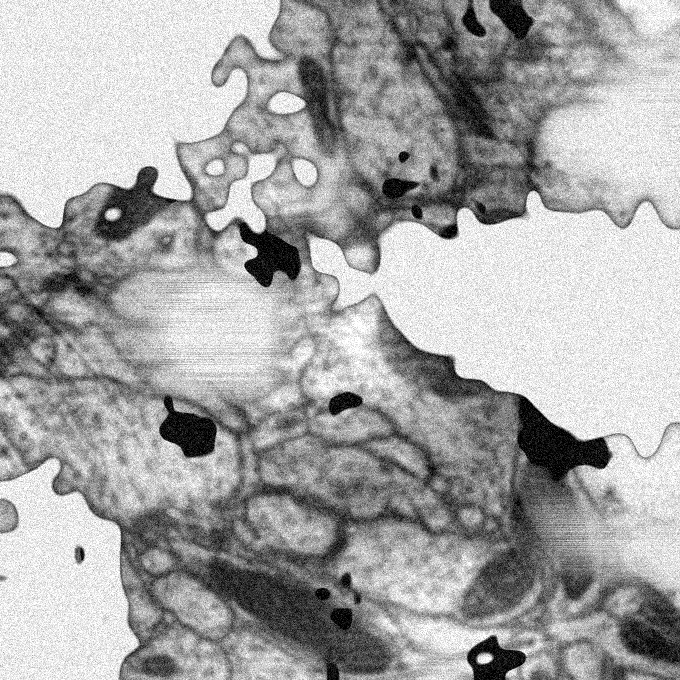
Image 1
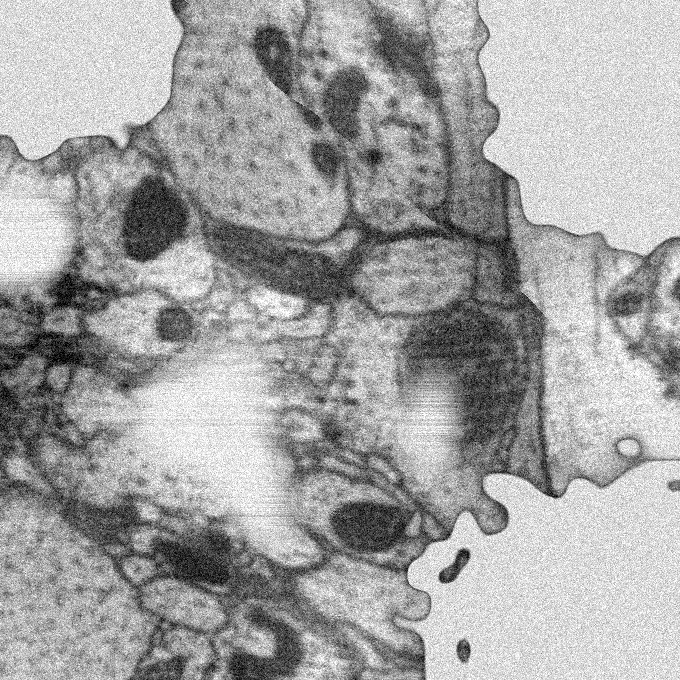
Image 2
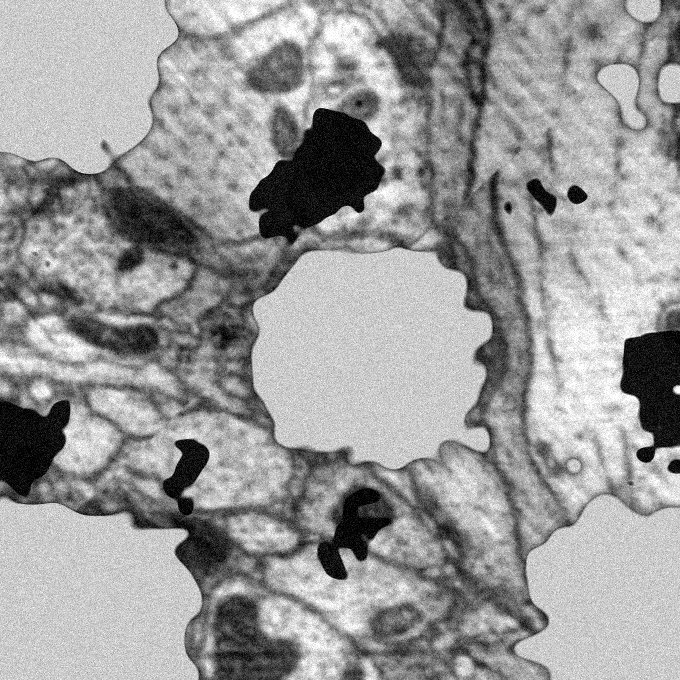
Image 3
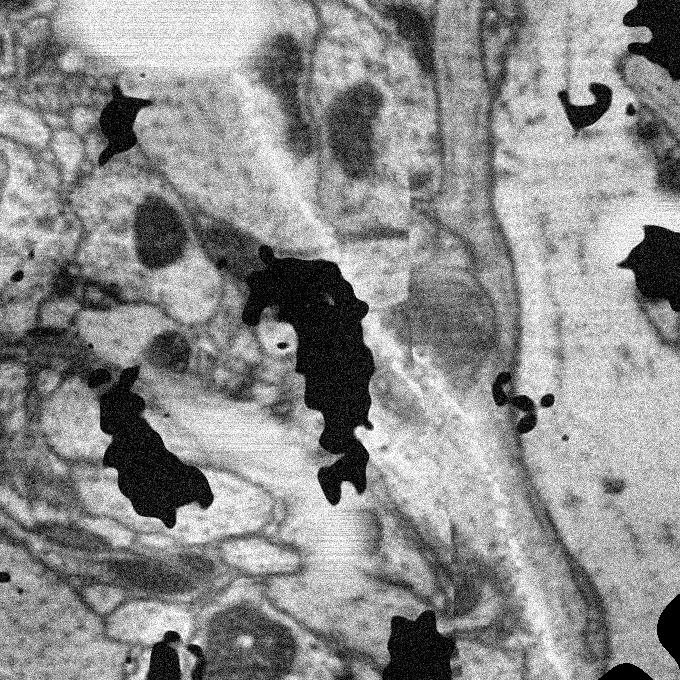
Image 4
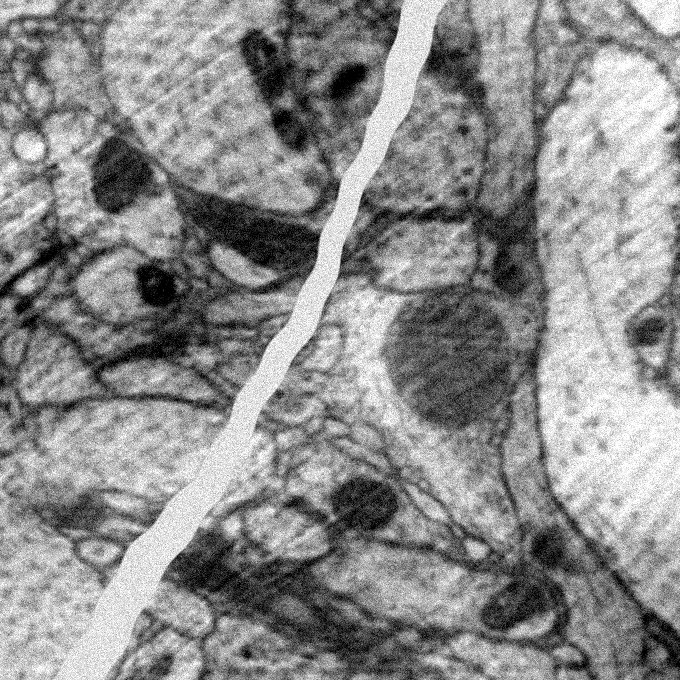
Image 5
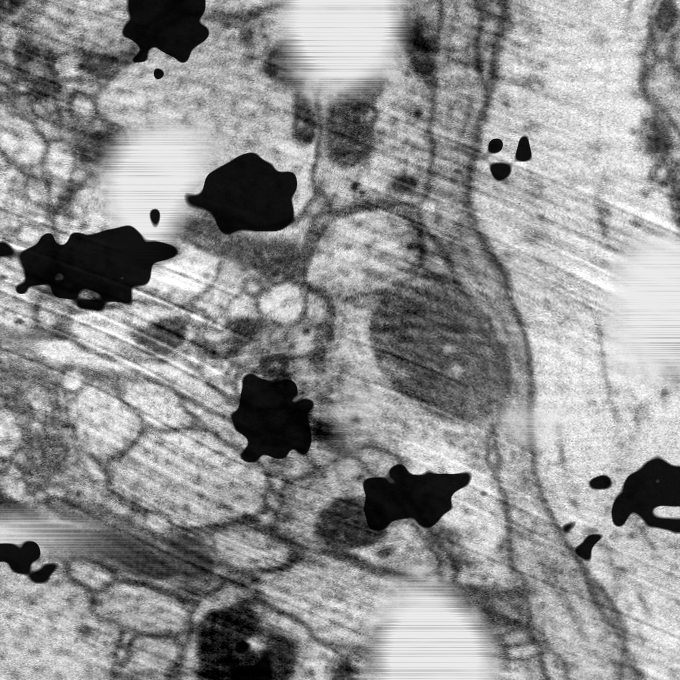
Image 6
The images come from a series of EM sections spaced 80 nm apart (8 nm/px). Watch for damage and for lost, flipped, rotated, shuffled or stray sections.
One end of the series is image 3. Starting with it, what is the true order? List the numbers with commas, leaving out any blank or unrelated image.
3, 6, 4, 2, 5, 1

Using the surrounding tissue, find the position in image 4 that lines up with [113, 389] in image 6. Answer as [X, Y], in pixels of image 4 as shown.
[93, 398]

